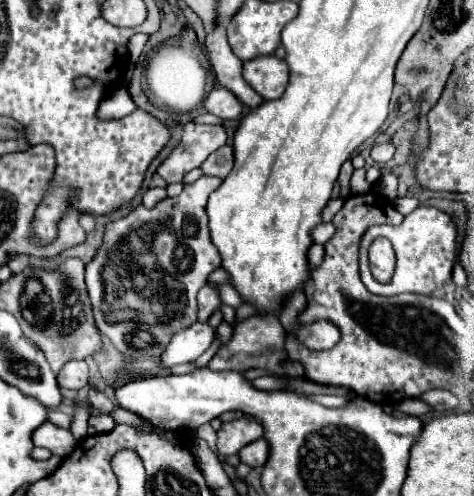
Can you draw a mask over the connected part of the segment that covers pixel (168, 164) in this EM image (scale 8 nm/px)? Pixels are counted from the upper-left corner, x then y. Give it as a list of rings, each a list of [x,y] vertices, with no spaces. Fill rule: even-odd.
[[[186,123],[182,141],[172,149],[172,153],[160,163],[158,175],[166,183],[180,183],[184,173],[200,167],[200,163],[226,145],[226,131],[222,125],[198,125]]]

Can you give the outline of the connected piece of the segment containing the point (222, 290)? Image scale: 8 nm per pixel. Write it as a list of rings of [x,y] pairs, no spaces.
[[[226,283],[224,285],[218,285],[218,295],[220,295],[222,303],[226,303],[226,305],[232,305],[232,307],[240,307],[242,305],[242,299],[234,291],[232,285],[226,285]]]

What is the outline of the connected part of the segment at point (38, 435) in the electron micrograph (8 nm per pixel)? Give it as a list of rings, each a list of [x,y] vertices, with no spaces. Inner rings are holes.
[[[49,421],[40,427],[40,431],[32,433],[32,441],[36,441],[36,447],[44,447],[52,455],[61,458],[68,457],[78,444],[69,429],[58,427]]]

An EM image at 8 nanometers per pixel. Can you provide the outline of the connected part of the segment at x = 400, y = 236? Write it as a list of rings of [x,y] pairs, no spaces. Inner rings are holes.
[[[418,207],[410,215],[404,217],[404,221],[398,227],[382,225],[382,227],[370,227],[360,243],[360,275],[362,283],[368,287],[368,291],[376,295],[398,295],[398,293],[420,293],[430,295],[436,289],[444,287],[452,277],[452,267],[456,259],[456,227],[452,223],[452,217],[436,207]],[[376,237],[386,237],[394,253],[398,257],[396,269],[392,275],[392,281],[378,283],[374,275],[370,273],[368,263],[368,247]]]

